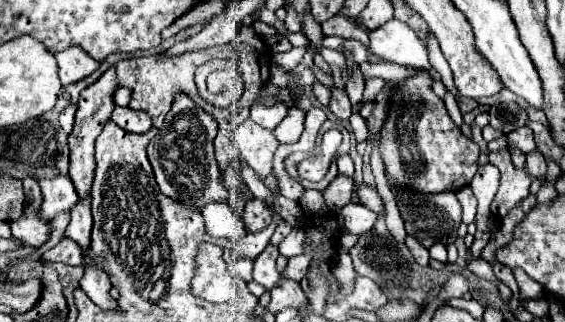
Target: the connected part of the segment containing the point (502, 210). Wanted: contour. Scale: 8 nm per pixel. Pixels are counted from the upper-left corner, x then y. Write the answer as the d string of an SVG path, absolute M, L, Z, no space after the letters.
M507 148L491 152L489 162L495 164L501 172L501 186L499 186L499 192L491 204L491 214L497 220L503 220L517 204L521 204L529 196L531 178L525 170L517 170L511 164L511 156L509 156Z

